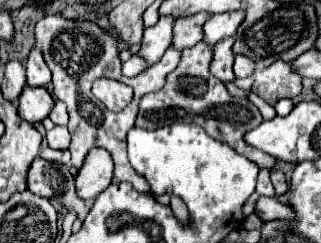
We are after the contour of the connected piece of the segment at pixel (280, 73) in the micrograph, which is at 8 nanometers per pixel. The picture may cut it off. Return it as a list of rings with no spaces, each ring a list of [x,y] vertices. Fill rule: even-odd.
[[[275,61],[265,69],[257,69],[253,75],[251,93],[275,105],[279,99],[295,99],[301,93],[301,77],[285,61]]]

